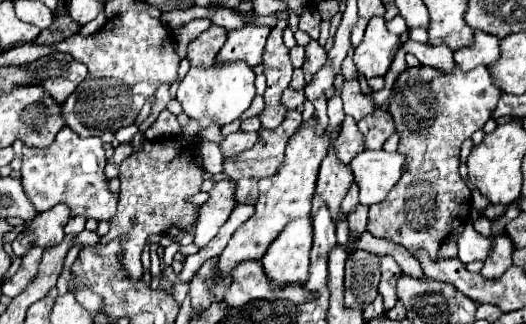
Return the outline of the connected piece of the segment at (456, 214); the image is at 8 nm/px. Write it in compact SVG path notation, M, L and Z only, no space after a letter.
M420 64L414 68L406 68L402 74L398 74L390 94L388 108L394 118L396 132L400 134L398 152L406 156L406 164L402 178L390 190L386 200L370 206L368 232L372 236L400 244L410 254L426 250L432 260L438 260L438 248L442 240L450 236L452 230L464 224L470 216L470 190L458 174L460 146L464 140L468 140L476 130L480 130L488 122L494 104L498 104L498 98L500 90L494 84L494 78L490 76L490 70L486 66L476 66L464 72L458 64L454 64L450 72L444 72L440 68Z

